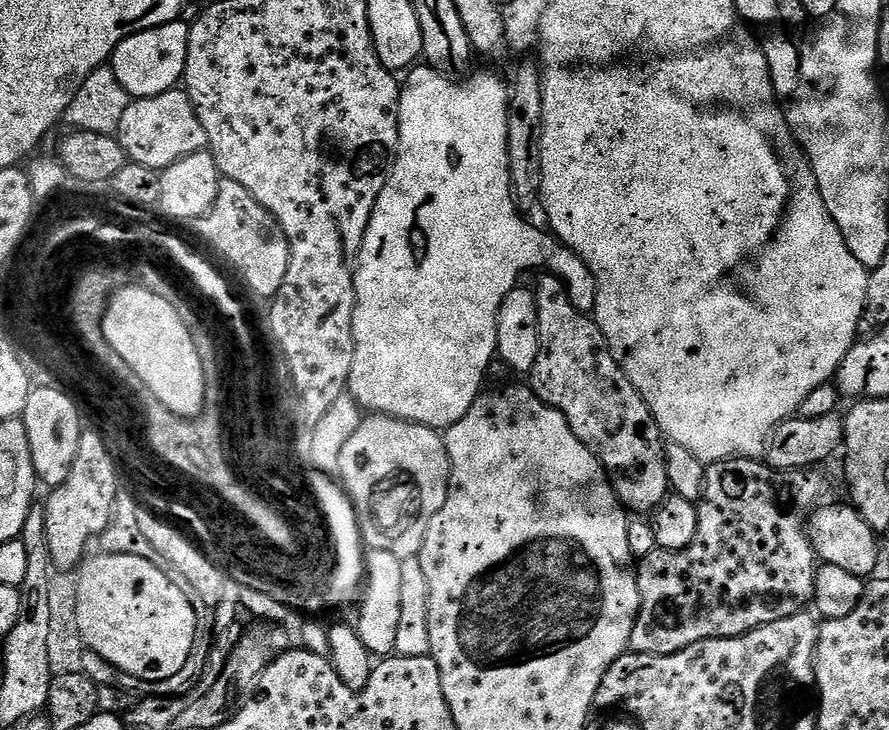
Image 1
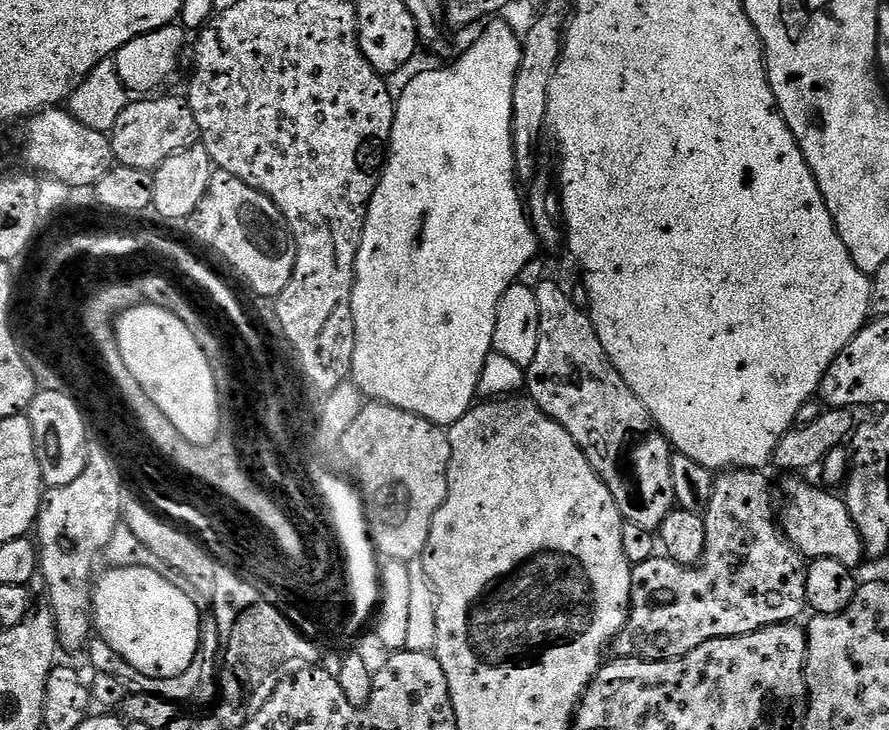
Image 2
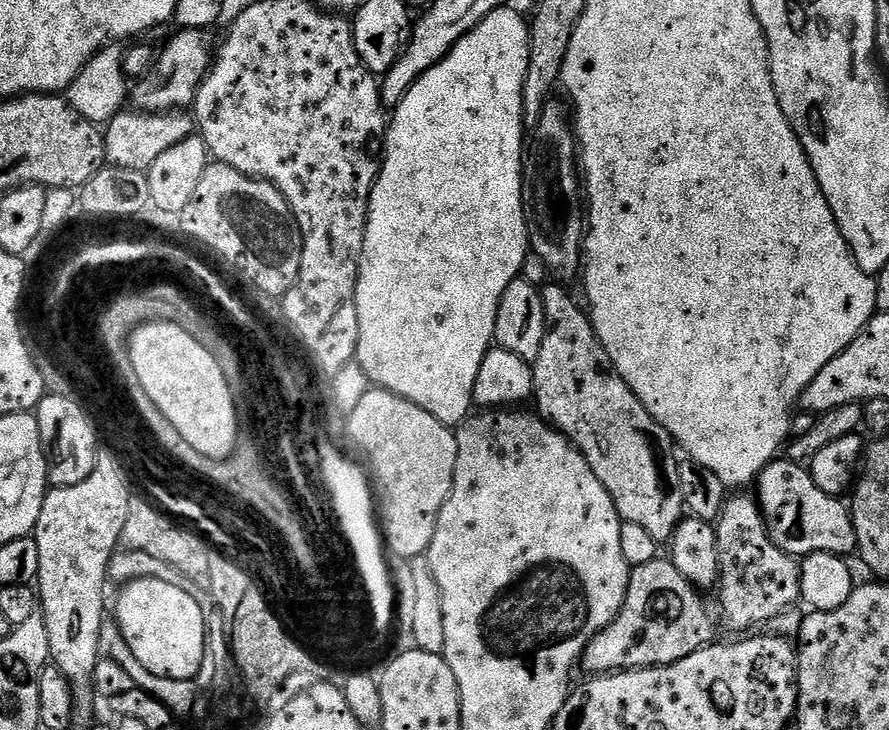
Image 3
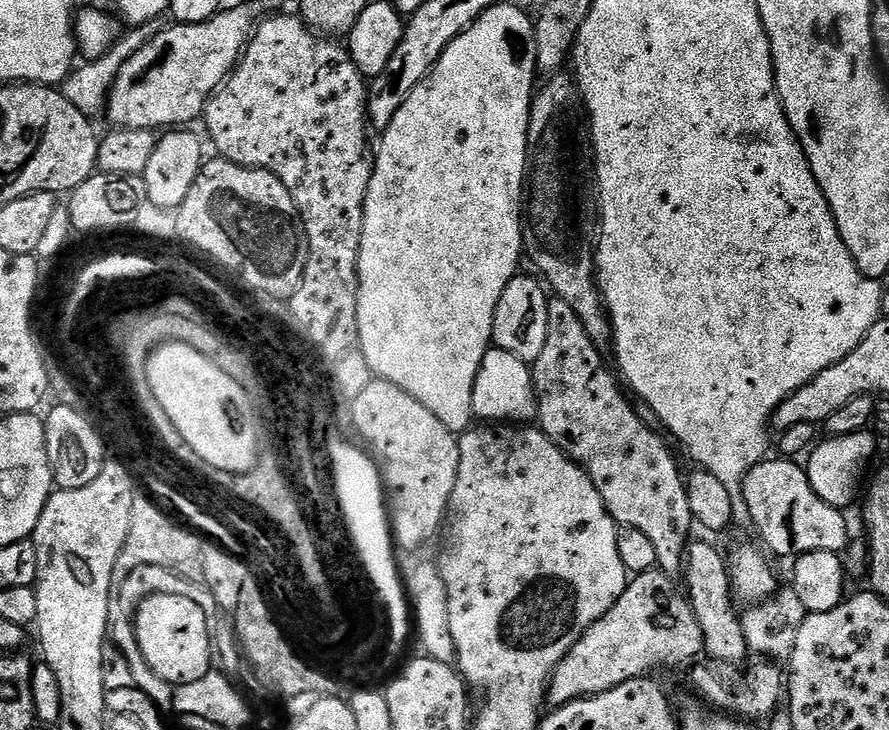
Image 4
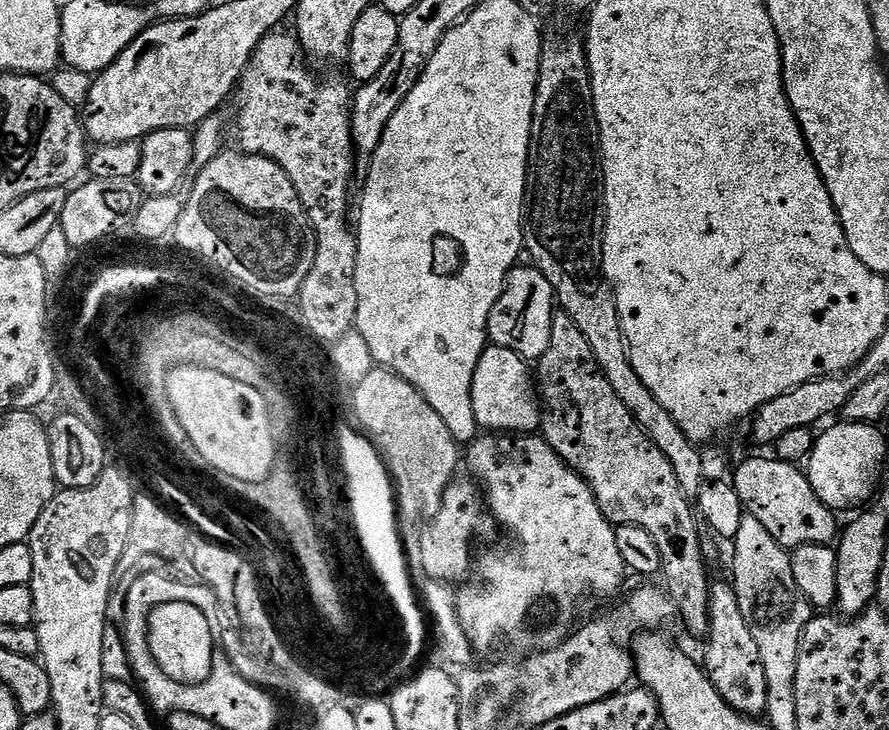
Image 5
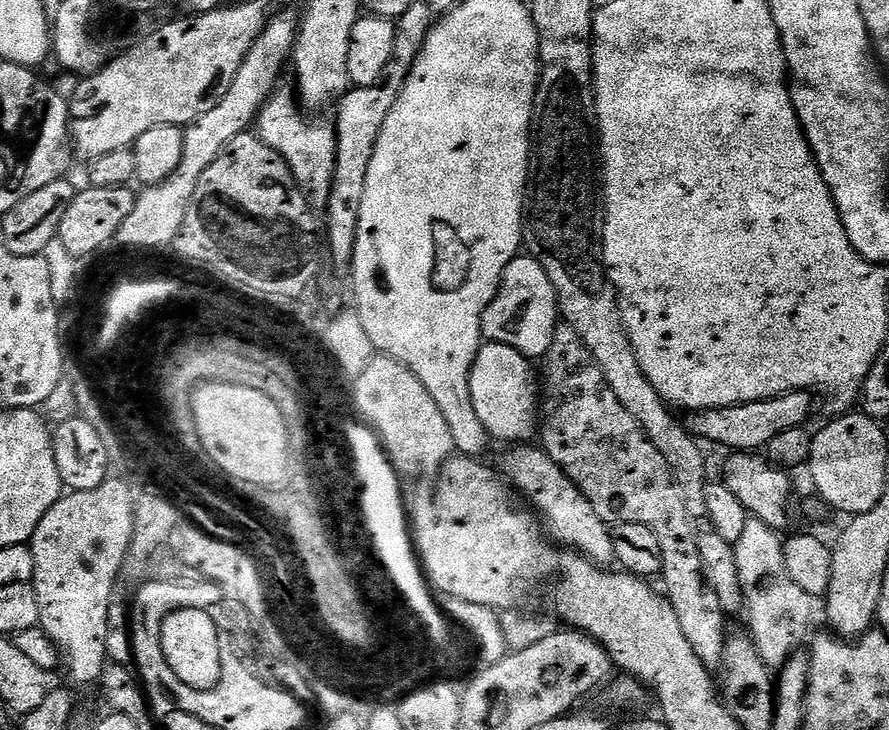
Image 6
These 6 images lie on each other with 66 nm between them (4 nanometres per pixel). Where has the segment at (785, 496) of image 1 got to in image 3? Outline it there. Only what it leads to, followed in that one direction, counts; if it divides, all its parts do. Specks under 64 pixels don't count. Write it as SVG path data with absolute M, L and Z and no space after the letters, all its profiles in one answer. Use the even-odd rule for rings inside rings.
M732 494L725 499L724 508L720 512L719 518L714 521L716 530L716 541L718 542L718 562L720 563L720 583L718 593L720 592L720 612L724 615L724 620L732 628L752 628L755 624L767 625L776 615L781 615L789 609L795 609L800 600L800 566L795 556L787 556L768 536L768 531L764 525L764 516L760 513L759 503L751 495L740 496L744 494ZM657 558L631 569L622 610L606 630L586 646L582 668L588 674L661 668L678 662L713 643L716 624L696 585L686 582L671 559Z

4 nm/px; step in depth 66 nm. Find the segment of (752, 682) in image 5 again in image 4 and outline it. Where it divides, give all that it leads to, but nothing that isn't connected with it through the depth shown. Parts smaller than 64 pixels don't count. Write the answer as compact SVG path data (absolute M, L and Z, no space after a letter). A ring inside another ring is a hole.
M693 539L688 549L684 551L683 576L688 583L688 588L686 587L688 602L698 618L698 626L702 626L704 652L707 659L712 662L723 662L728 666L740 663L743 665L749 659L750 651L746 635L743 633L741 613L732 594L732 579L728 576L725 553L719 552L714 545L707 544L704 540Z

